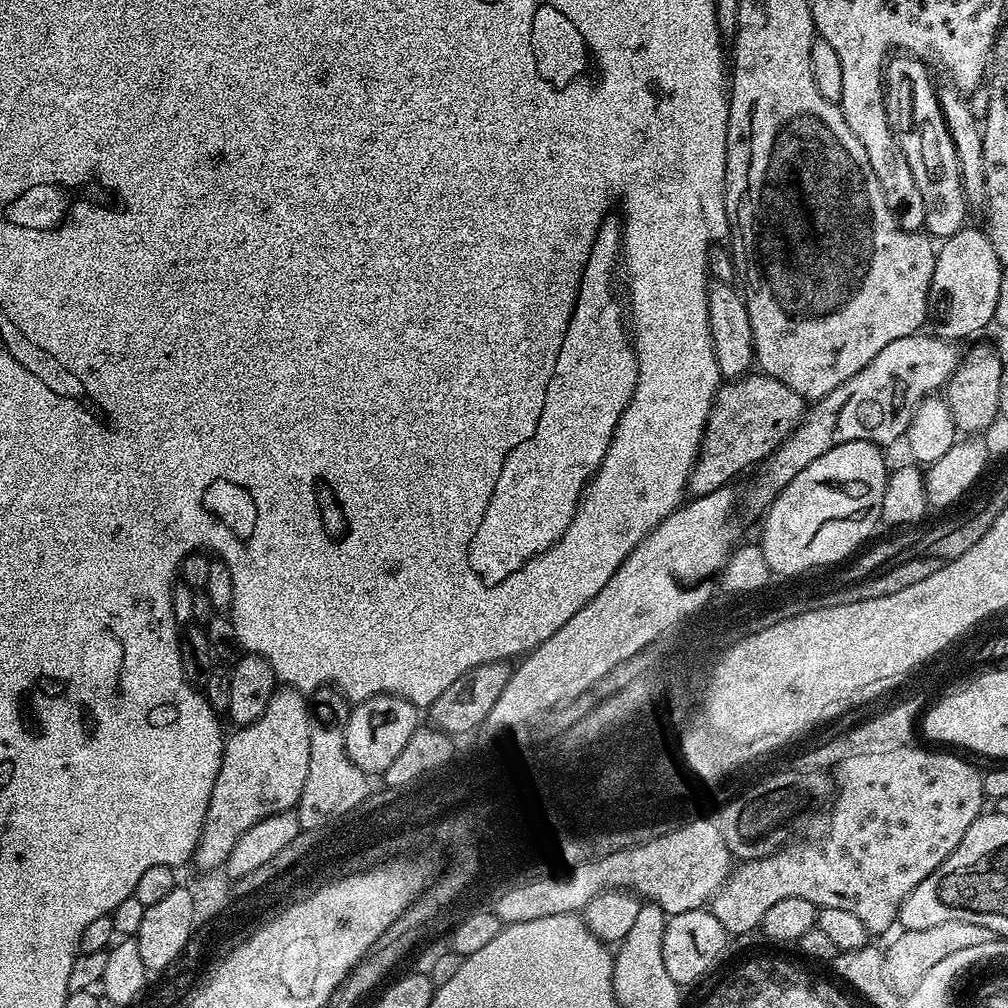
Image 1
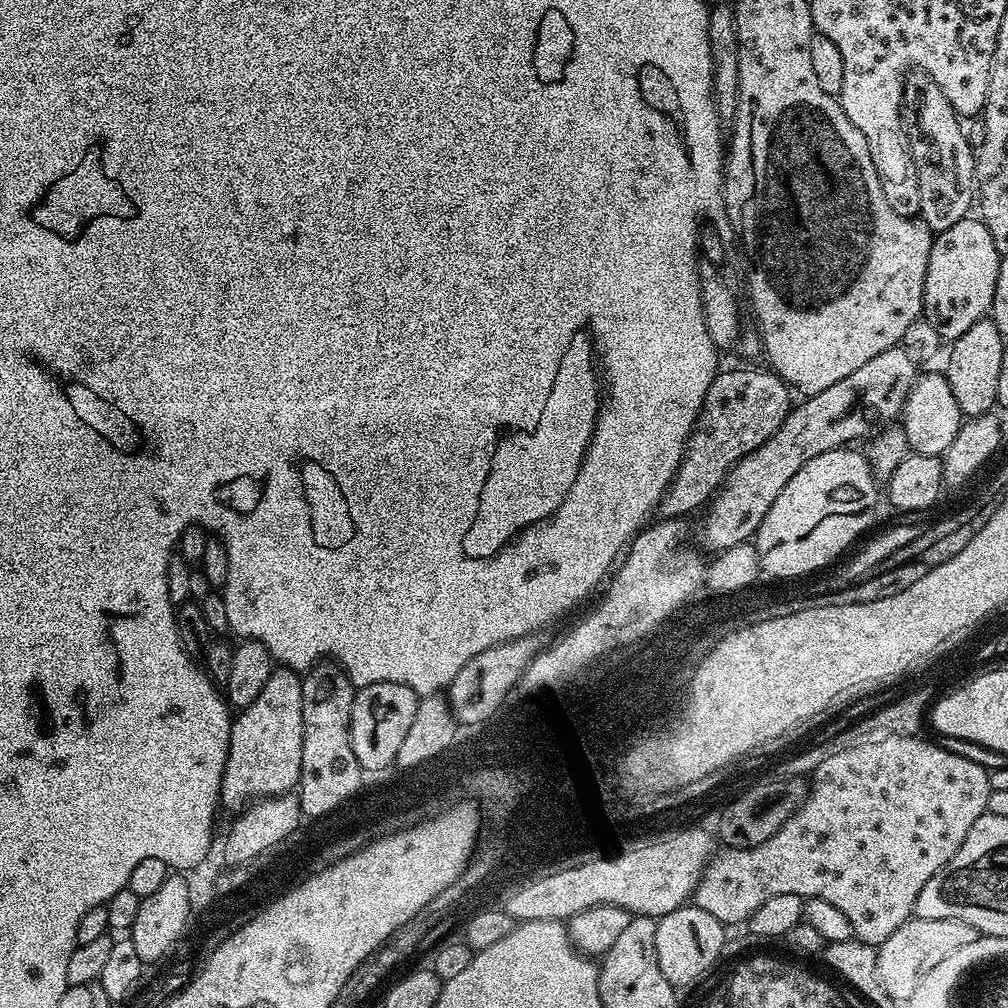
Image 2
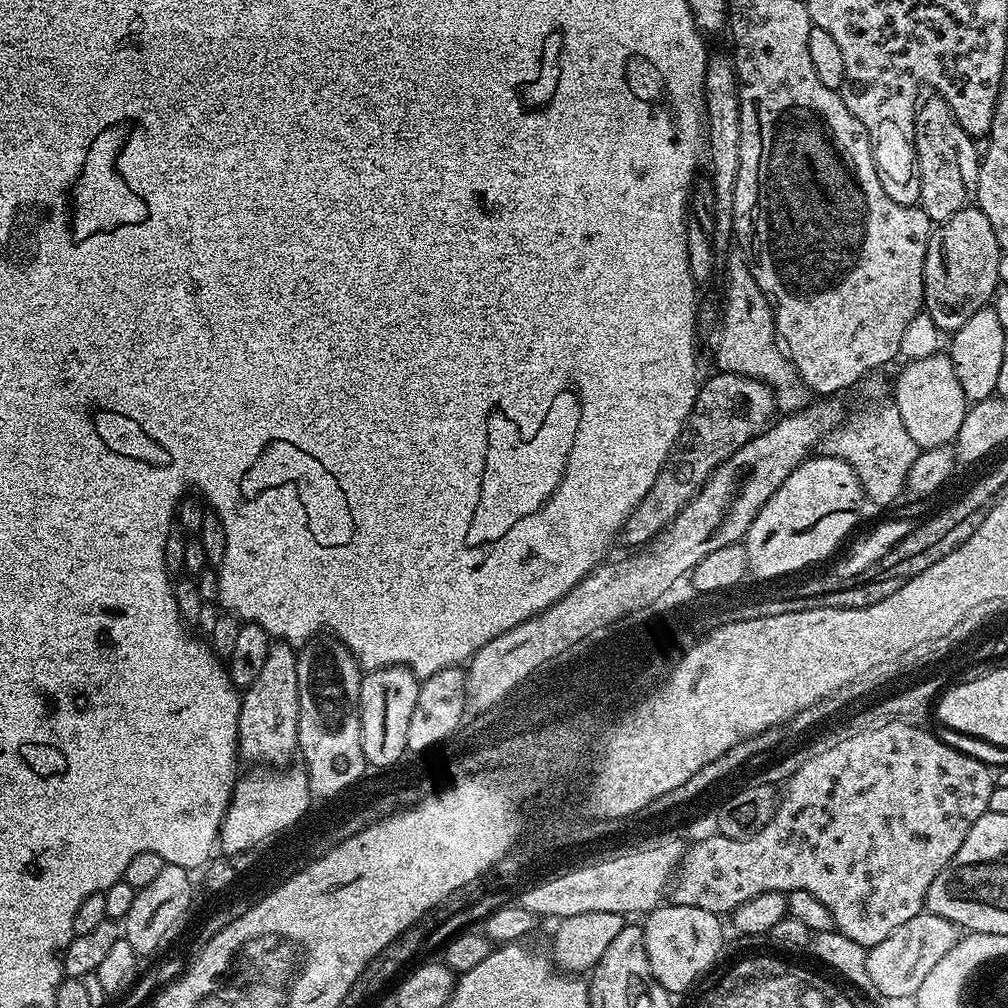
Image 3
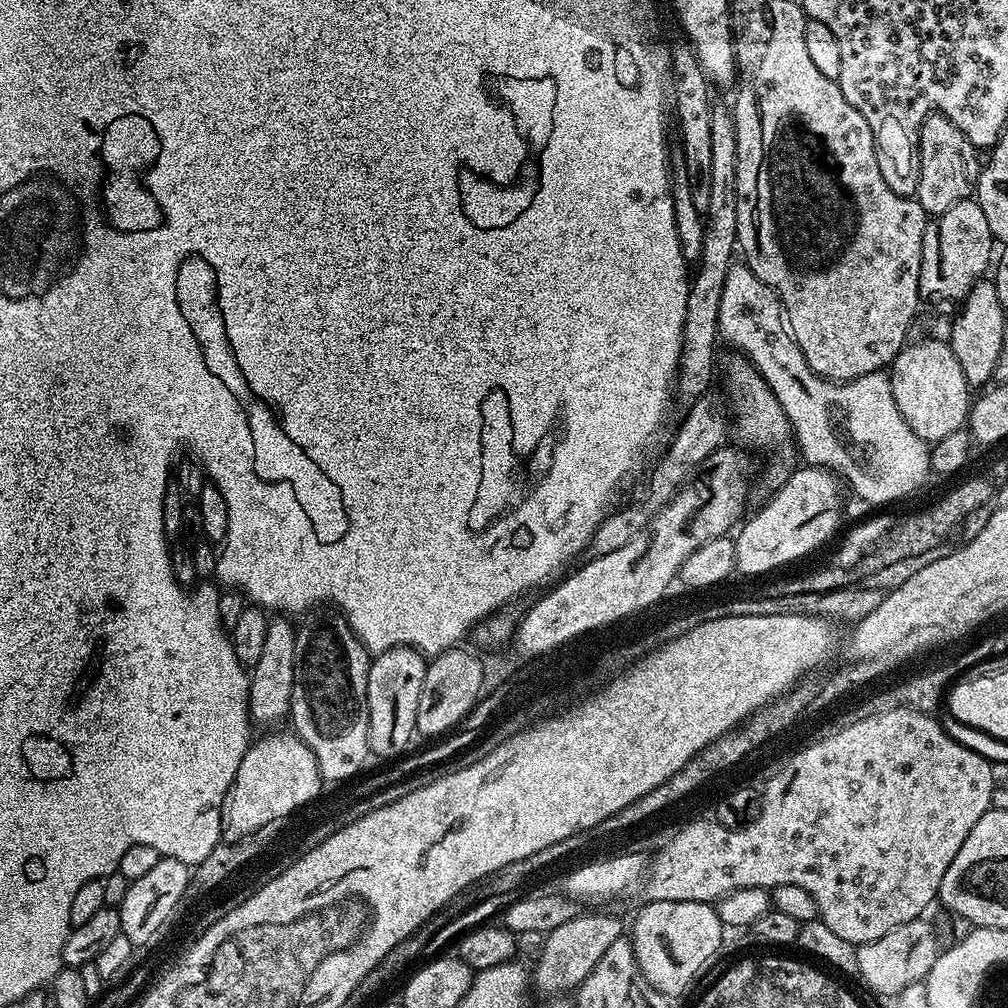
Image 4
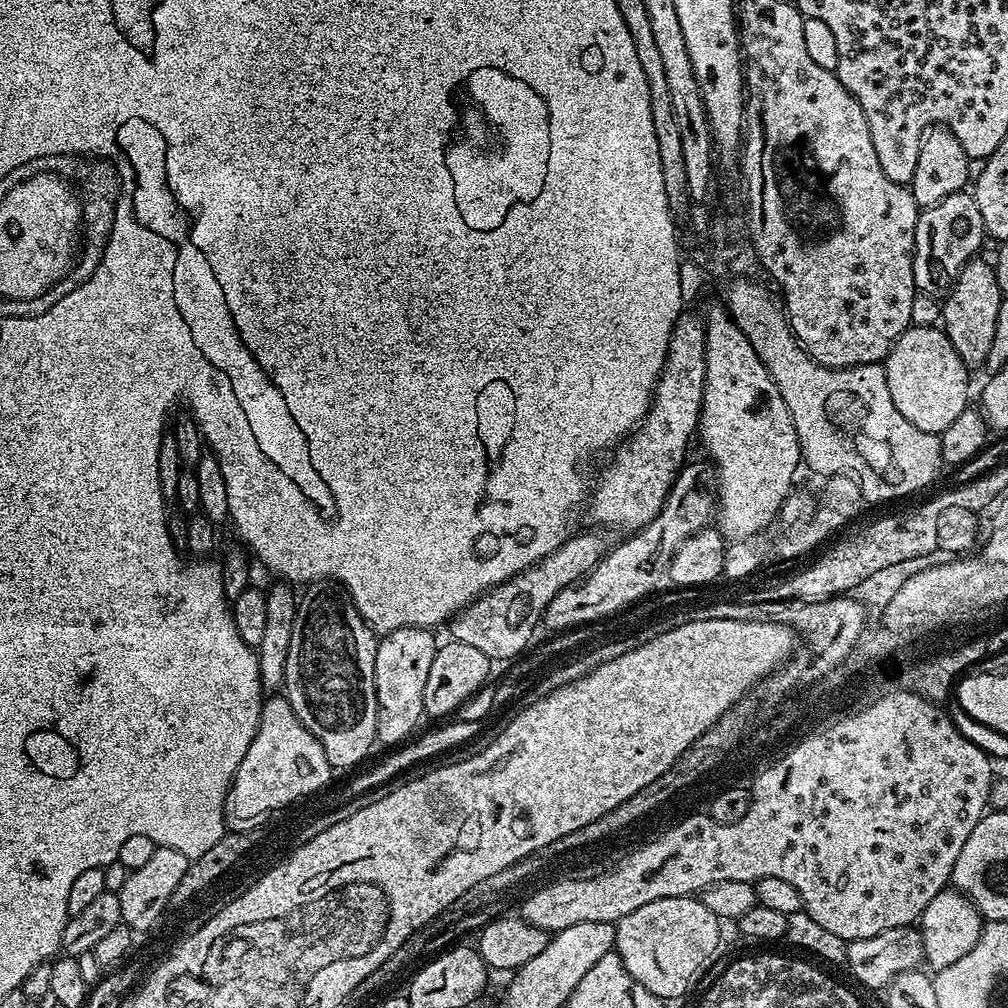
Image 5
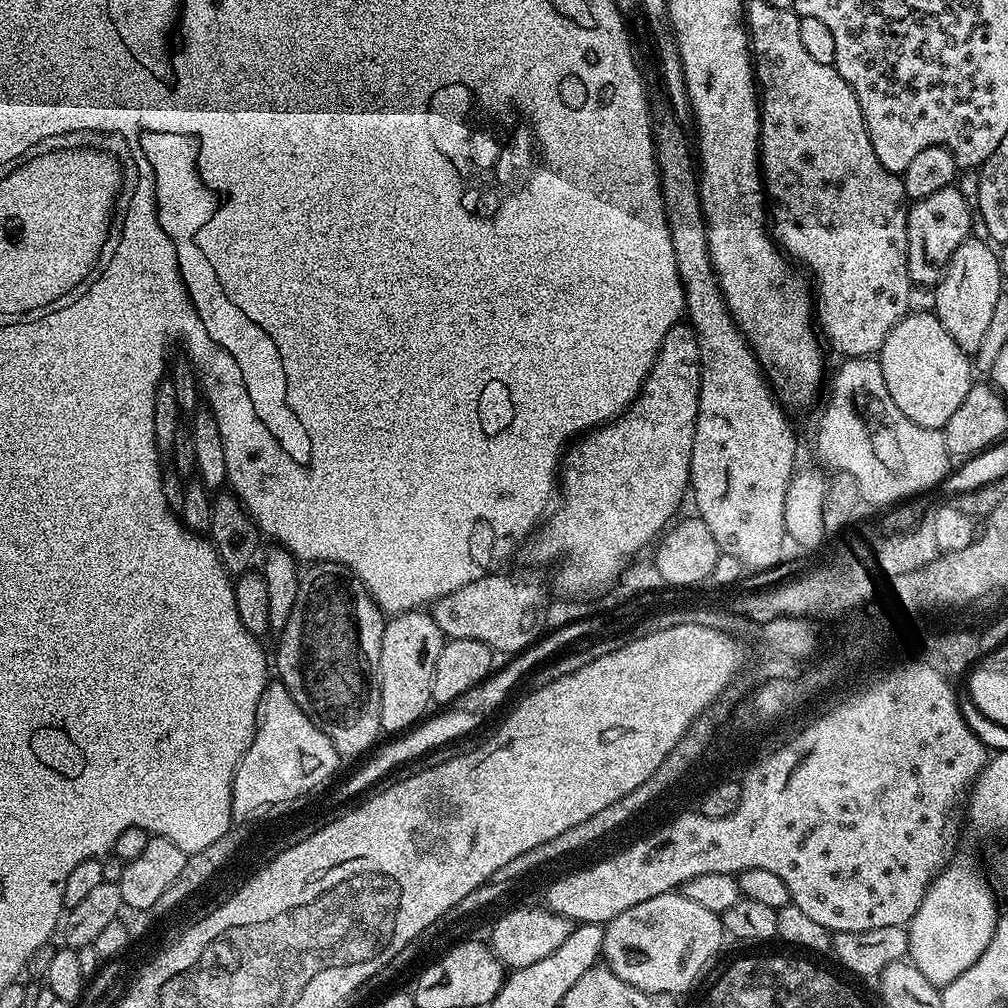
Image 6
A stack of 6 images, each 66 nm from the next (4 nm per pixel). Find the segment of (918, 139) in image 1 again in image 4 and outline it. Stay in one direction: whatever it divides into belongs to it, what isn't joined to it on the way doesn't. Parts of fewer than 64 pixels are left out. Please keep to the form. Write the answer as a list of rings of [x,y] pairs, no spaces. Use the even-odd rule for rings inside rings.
[[[941,112],[928,114],[920,127],[920,169],[914,198],[929,217],[935,218],[946,214],[946,210],[950,210],[950,206],[969,199],[975,193],[982,167],[982,160],[976,156],[979,156],[978,149],[969,142],[966,134],[962,134],[962,130],[958,130],[958,126],[954,126],[954,122],[950,122],[950,118],[946,118]]]

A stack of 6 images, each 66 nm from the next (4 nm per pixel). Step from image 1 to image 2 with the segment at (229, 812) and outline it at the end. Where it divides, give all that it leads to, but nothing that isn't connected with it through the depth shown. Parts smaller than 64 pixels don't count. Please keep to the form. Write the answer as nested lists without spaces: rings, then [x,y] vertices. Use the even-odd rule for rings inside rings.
[[[273,667],[258,698],[235,713],[222,774],[220,808],[239,814],[255,801],[291,793],[300,783],[303,741],[301,673]]]

